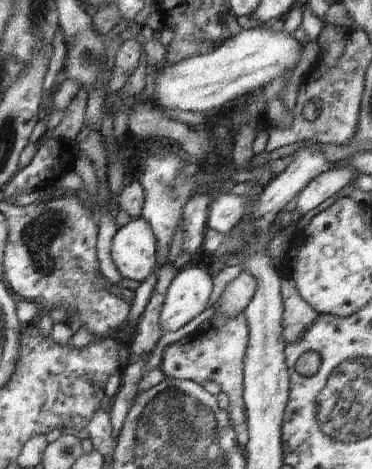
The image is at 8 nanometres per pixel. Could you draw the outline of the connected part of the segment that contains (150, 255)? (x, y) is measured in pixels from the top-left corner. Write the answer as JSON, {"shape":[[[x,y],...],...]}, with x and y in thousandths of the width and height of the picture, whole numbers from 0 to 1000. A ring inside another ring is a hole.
{"shape":[[[379,461],[315,488],[298,548],[331,593],[390,599],[417,576],[422,512],[401,473]]]}

